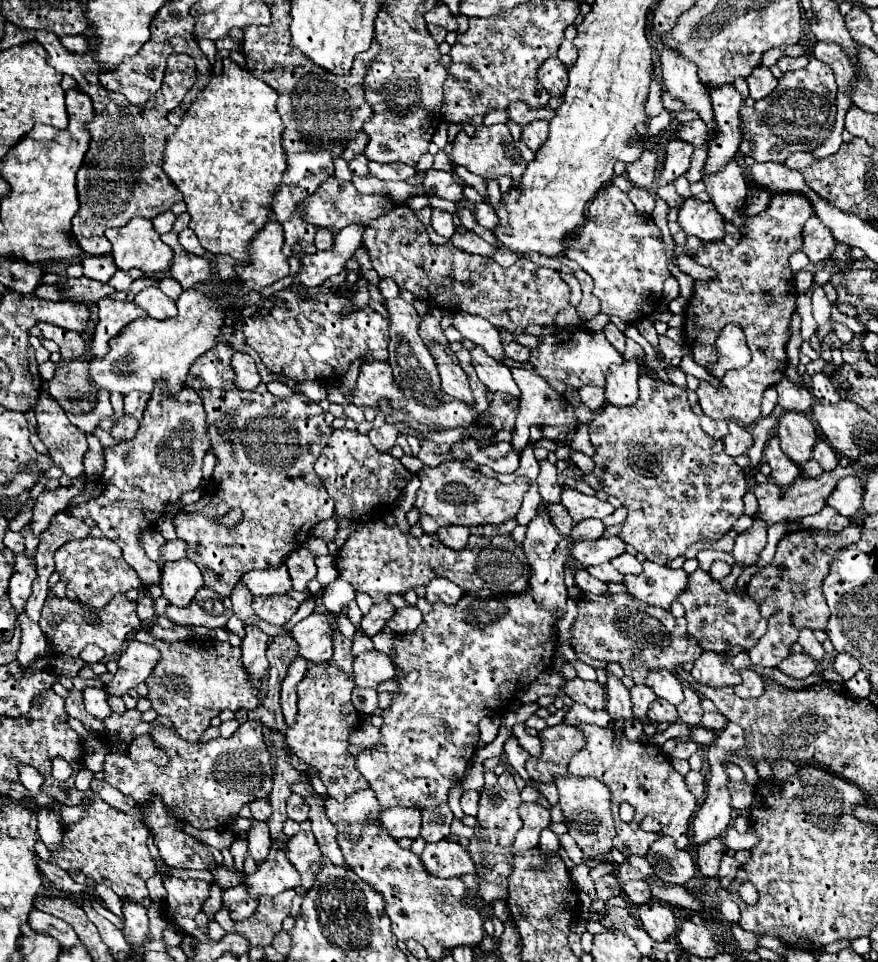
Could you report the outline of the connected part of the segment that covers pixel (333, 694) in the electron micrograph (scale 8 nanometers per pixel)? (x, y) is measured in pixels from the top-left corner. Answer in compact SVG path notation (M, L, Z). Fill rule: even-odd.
M337 630L333 634L333 658L323 664L311 666L305 678L299 682L297 720L285 732L295 756L299 756L303 762L319 770L323 784L327 786L329 798L337 802L343 802L347 796L351 796L357 790L369 788L365 776L361 776L361 772L355 768L355 756L349 752L351 746L349 736L361 726L361 716L357 714L351 702L351 692L355 688L353 666L351 666L353 660L355 656L351 652L351 640L339 634Z

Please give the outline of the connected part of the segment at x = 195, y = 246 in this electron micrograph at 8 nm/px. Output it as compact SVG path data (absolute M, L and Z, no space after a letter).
M185 228L185 230L179 234L179 242L181 242L181 246L183 246L187 252L191 252L191 254L195 254L195 256L203 256L203 254L205 254L205 248L199 244L199 238L195 236L195 232L193 232L191 228Z

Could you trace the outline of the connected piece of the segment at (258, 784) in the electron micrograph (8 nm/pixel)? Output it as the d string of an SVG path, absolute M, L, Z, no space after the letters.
M257 720L243 722L231 738L219 737L207 744L185 742L165 726L155 726L149 734L169 752L171 762L167 766L135 764L119 752L109 752L103 764L105 782L137 802L157 794L165 800L169 810L187 824L193 824L195 828L225 828L225 820L231 814L237 814L243 804L269 796L271 792L273 766L263 742L261 722Z

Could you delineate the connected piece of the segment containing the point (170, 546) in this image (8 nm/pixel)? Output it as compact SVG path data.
M169 540L163 550L161 550L161 556L165 562L173 562L173 560L181 560L185 556L185 548L187 544L183 544L183 540Z

